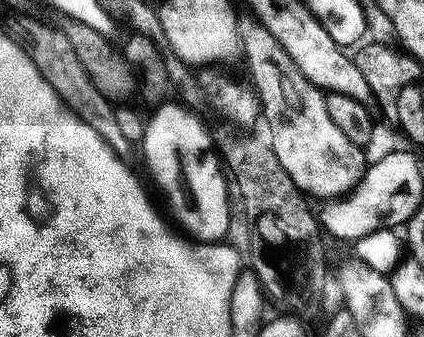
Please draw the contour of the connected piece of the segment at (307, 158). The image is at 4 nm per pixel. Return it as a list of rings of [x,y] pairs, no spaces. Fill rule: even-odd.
[[[334,119],[326,121],[326,127],[308,127],[308,137],[302,135],[302,141],[304,139],[306,143],[278,143],[278,149],[272,150],[290,179],[294,179],[296,186],[309,198],[339,199],[359,185],[366,170],[365,150],[350,143],[350,139],[346,139],[334,124]]]

